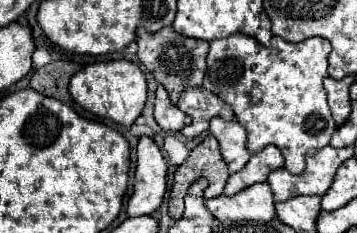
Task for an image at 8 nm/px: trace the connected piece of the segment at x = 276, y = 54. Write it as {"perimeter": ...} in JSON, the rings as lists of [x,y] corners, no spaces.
{"perimeter":[[[232,34],[228,38],[210,42],[210,52],[206,58],[208,70],[202,86],[232,106],[236,120],[246,128],[246,146],[250,152],[258,152],[264,146],[274,144],[284,156],[284,168],[290,174],[300,174],[304,170],[306,152],[312,148],[324,148],[330,142],[332,132],[336,130],[326,102],[326,90],[322,86],[322,80],[328,76],[328,54],[330,42],[324,38],[308,38],[294,44],[280,36],[274,36],[274,44],[266,48],[260,46],[260,42],[256,42],[256,38],[252,36]]]}

